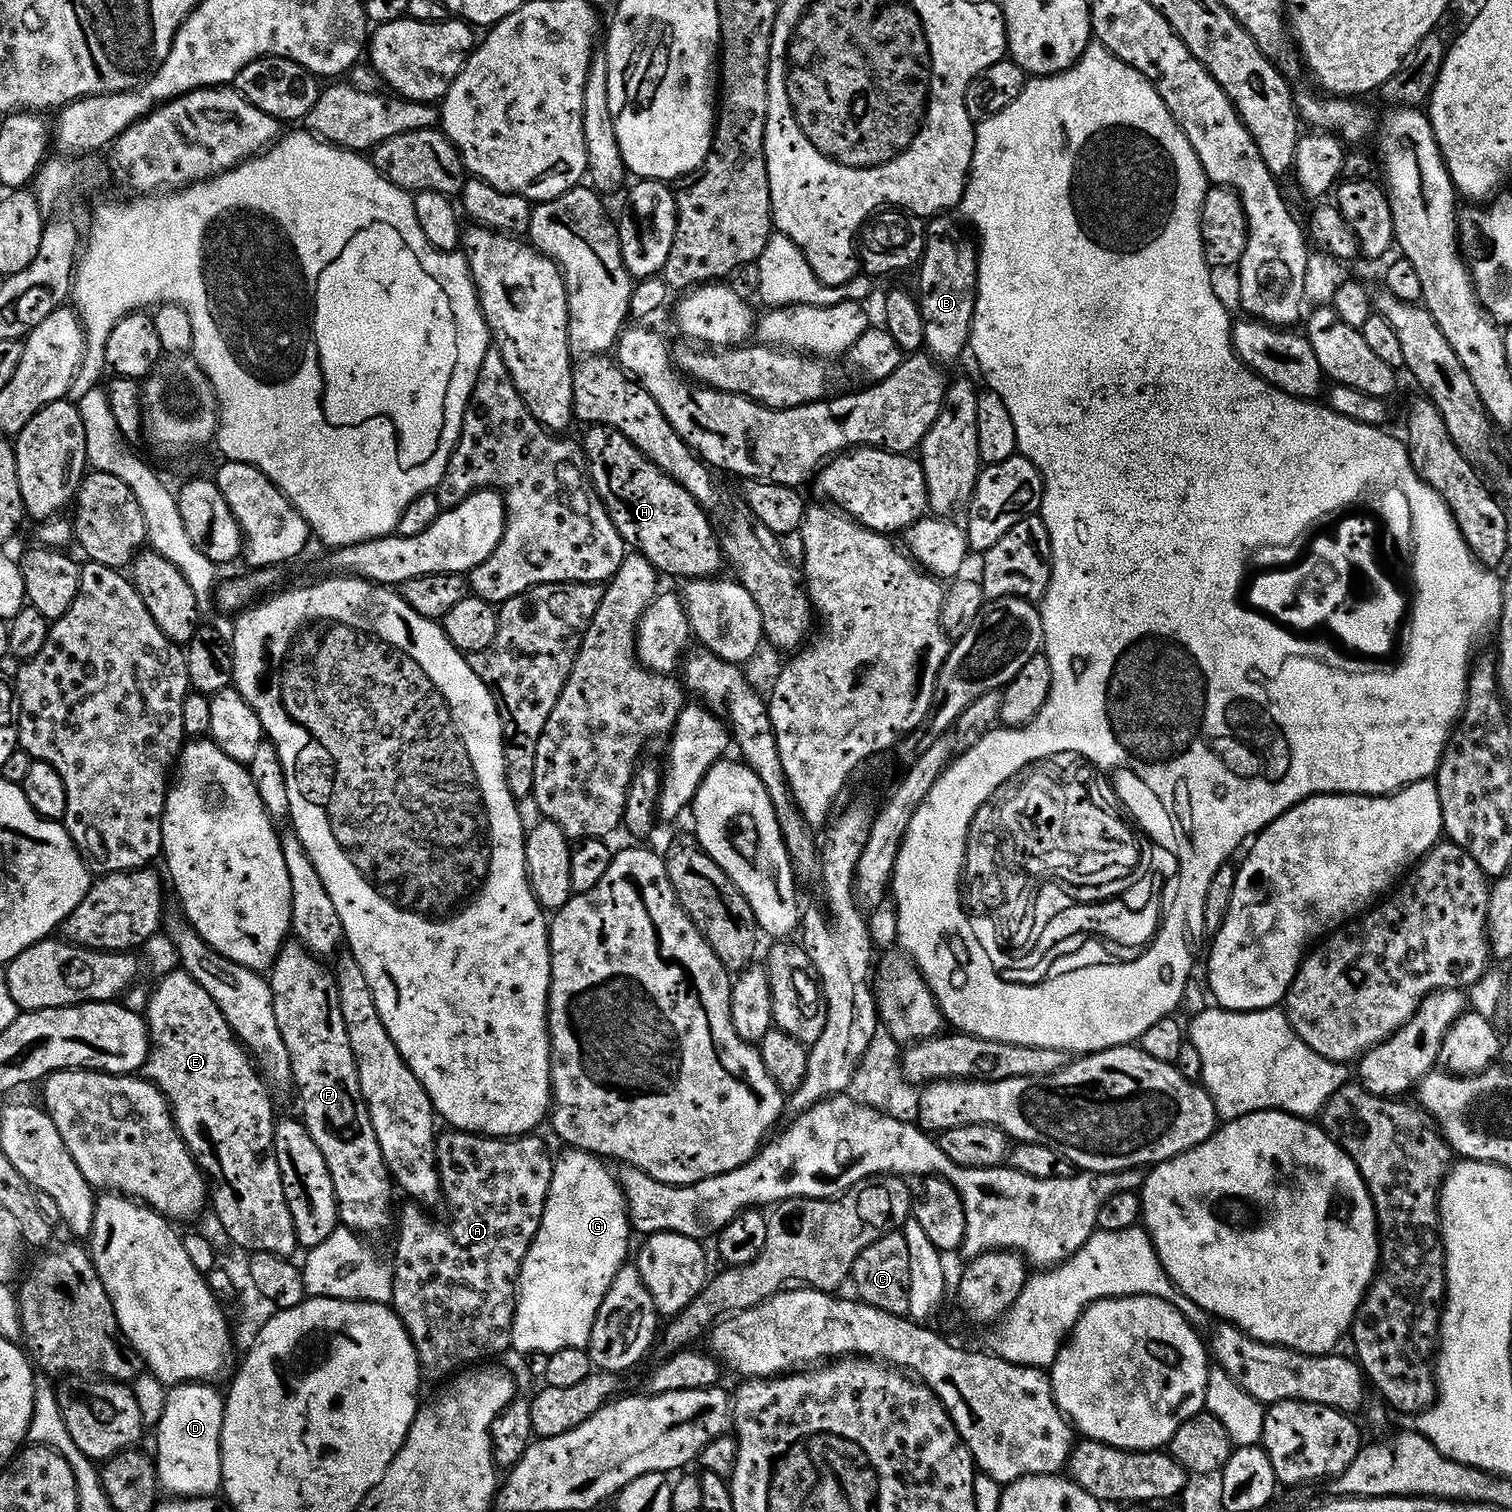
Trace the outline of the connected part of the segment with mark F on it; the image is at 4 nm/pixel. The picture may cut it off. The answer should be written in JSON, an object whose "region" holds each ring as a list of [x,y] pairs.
{"region":[[[299,942],[285,943],[280,949],[280,953],[276,956],[276,962],[270,969],[270,983],[272,993],[274,994],[274,1018],[278,1018],[278,1030],[282,1030],[282,1042],[286,1042],[286,1050],[290,1054],[290,1062],[292,1063],[292,1079],[291,1083],[296,1084],[296,1092],[300,1095],[300,1112],[304,1129],[310,1134],[310,1138],[314,1138],[314,1146],[318,1146],[318,1150],[322,1150],[322,1158],[326,1160],[326,1170],[330,1172],[330,1178],[334,1184],[334,1194],[336,1195],[336,1210],[338,1220],[345,1228],[351,1228],[357,1234],[365,1234],[364,1232],[380,1232],[388,1222],[388,1207],[392,1204],[392,1192],[394,1193],[394,1181],[388,1174],[388,1167],[382,1158],[382,1150],[378,1146],[378,1138],[372,1129],[372,1123],[368,1117],[368,1111],[364,1105],[364,1100],[360,1096],[360,1083],[358,1082],[358,1068],[354,1052],[350,1046],[350,1038],[346,1030],[346,1022],[342,1018],[342,1010],[338,1002],[338,990],[336,989],[336,978],[331,971],[328,972],[323,968],[321,961],[313,956],[303,944]]]}

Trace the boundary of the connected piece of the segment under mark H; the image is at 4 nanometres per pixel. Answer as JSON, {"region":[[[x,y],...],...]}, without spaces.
{"region":[[[592,426],[587,429],[588,432],[582,439],[582,447],[584,450],[584,459],[588,462],[588,475],[592,478],[592,486],[600,495],[600,503],[604,506],[604,511],[612,520],[612,524],[618,530],[618,534],[623,538],[625,545],[629,549],[635,550],[639,555],[645,556],[649,562],[656,568],[657,573],[668,576],[685,576],[685,581],[695,582],[697,580],[707,580],[716,578],[721,575],[720,567],[725,567],[724,549],[722,547],[721,537],[716,537],[716,532],[712,529],[712,524],[708,521],[709,513],[700,507],[700,503],[691,496],[688,491],[683,488],[677,480],[670,478],[659,468],[654,462],[650,462],[639,450],[629,442],[624,435],[613,428],[605,428],[603,426]]]}

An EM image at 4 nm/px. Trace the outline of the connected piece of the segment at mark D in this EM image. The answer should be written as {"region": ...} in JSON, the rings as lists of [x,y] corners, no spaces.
{"region":[[[208,1382],[198,1384],[178,1384],[167,1389],[164,1409],[156,1424],[156,1480],[169,1492],[172,1498],[208,1498],[212,1491],[221,1487],[218,1471],[220,1458],[220,1422],[224,1414],[224,1401],[221,1393],[212,1389]]]}

